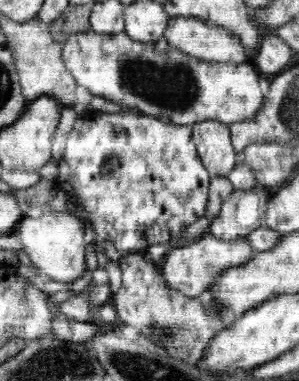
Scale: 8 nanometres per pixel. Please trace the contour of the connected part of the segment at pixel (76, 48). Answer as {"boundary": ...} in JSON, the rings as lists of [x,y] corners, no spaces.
{"boundary":[[[125,32],[110,35],[74,33],[62,45],[62,61],[77,85],[88,88],[90,94],[179,125],[193,125],[202,121],[218,121],[229,125],[252,119],[265,99],[260,89],[259,73],[250,60],[246,63],[202,62],[170,46],[164,36],[156,42],[138,42]]]}

